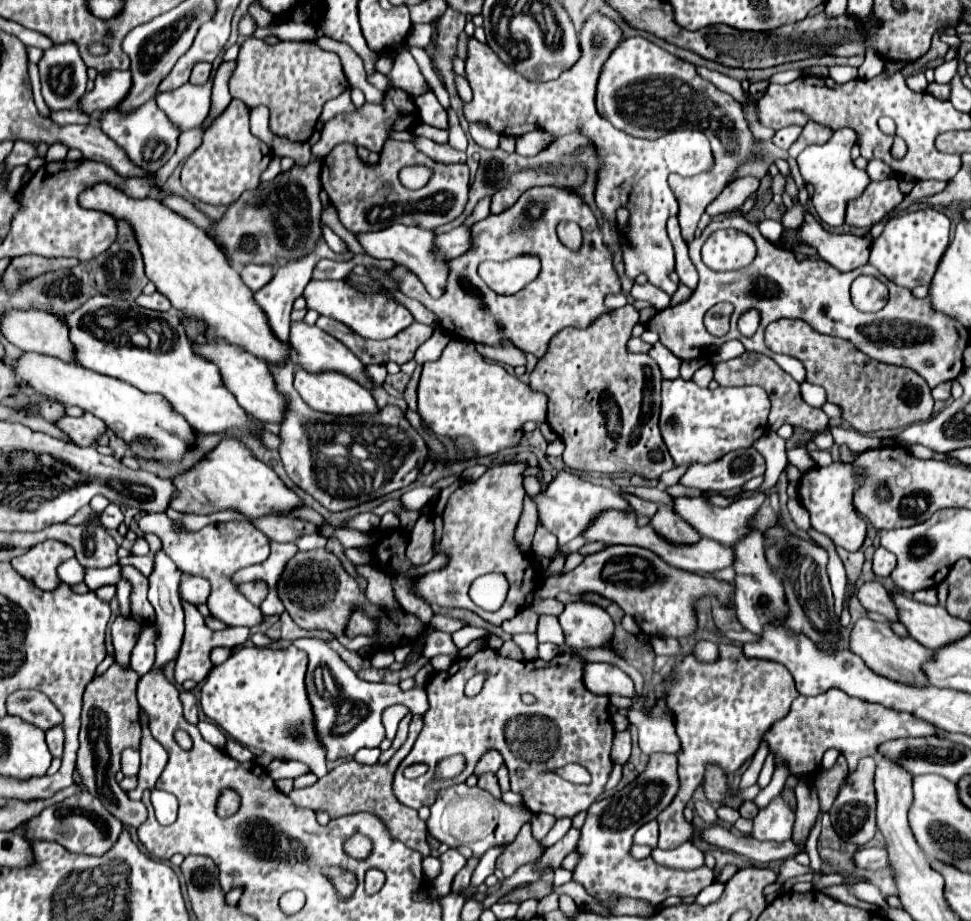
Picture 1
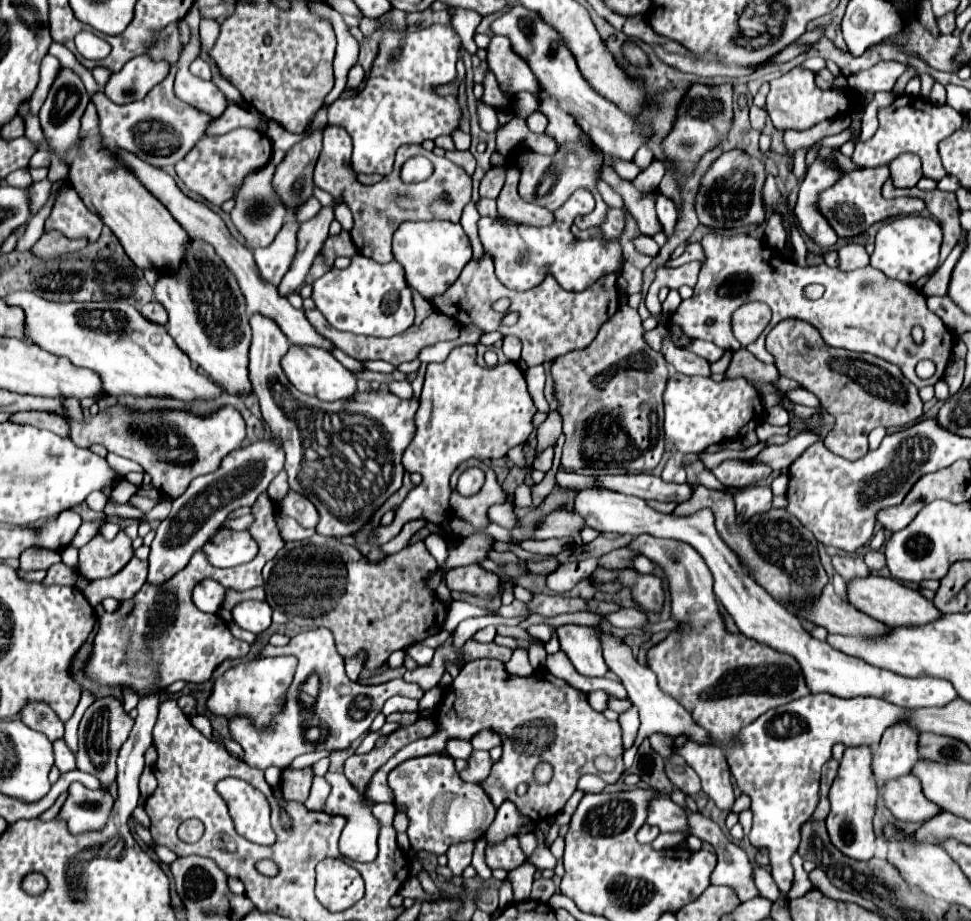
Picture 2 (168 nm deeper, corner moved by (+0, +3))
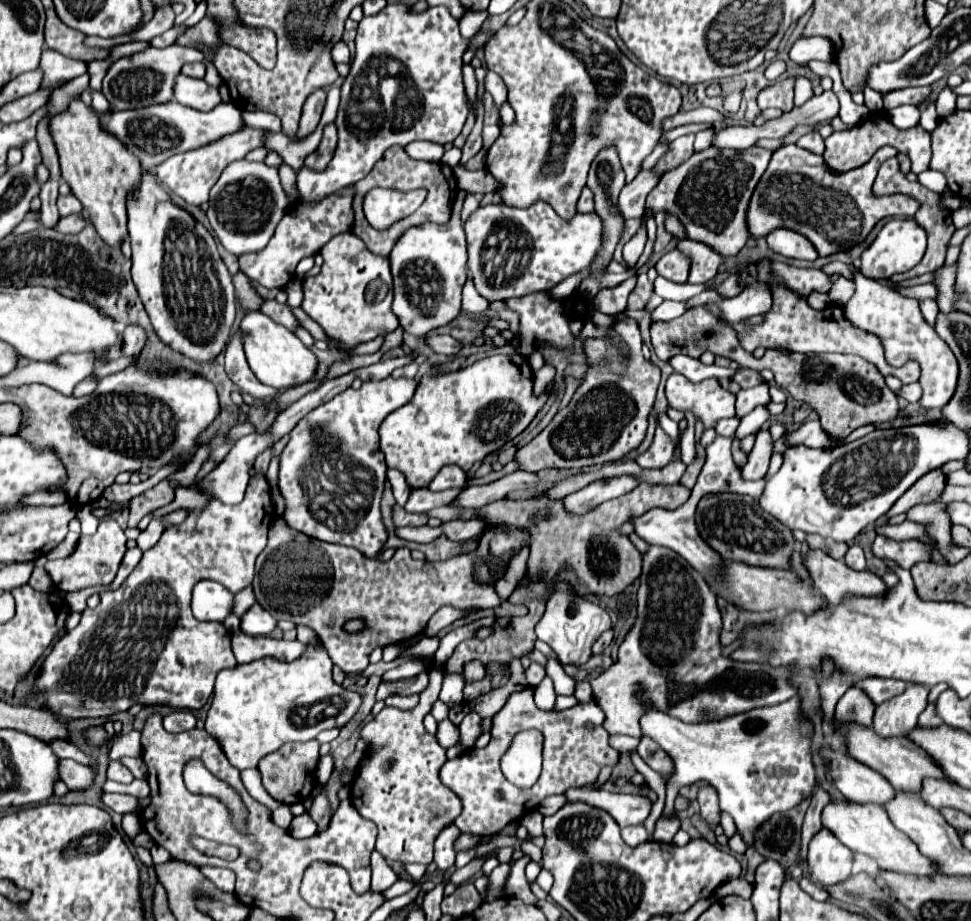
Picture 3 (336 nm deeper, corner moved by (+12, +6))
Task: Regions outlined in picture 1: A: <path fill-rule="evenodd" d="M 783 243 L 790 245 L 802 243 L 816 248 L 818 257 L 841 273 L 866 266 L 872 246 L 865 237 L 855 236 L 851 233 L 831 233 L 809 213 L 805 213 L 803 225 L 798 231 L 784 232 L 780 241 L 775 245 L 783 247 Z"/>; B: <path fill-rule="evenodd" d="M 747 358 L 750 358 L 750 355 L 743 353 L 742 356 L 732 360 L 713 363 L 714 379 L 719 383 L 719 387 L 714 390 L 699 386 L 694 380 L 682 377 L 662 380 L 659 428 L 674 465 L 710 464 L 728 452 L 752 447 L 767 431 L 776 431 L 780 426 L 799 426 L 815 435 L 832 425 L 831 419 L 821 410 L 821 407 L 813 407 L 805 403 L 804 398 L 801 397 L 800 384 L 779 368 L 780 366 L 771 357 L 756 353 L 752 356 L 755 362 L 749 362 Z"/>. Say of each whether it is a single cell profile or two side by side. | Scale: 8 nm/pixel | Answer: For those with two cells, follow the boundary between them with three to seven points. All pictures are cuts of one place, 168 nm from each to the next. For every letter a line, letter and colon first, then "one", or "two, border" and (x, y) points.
A: one
B: two, border (719, 385), (759, 386), (768, 396), (770, 406), (767, 422), (770, 430)

